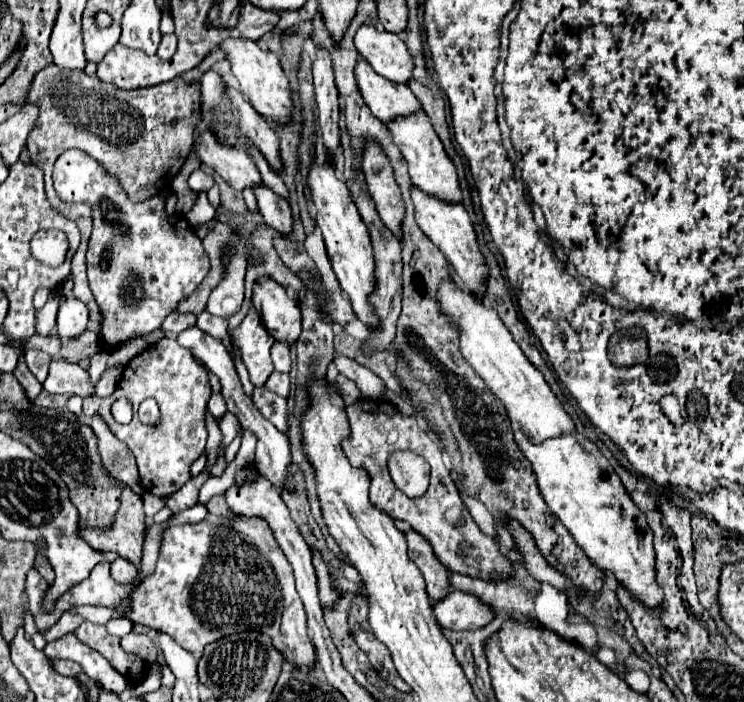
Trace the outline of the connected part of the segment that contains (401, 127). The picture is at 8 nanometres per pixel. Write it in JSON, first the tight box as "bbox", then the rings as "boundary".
{"bbox":[386,108,462,202],"boundary":[[[418,108],[416,112],[412,112],[408,116],[396,116],[394,120],[386,122],[386,126],[388,126],[388,132],[390,132],[394,144],[400,148],[402,156],[408,162],[412,184],[416,184],[420,190],[424,190],[428,194],[434,194],[442,200],[462,202],[456,168],[454,168],[452,160],[448,158],[448,154],[444,152],[444,146],[442,146],[438,134],[436,134],[428,114],[422,108]]]}

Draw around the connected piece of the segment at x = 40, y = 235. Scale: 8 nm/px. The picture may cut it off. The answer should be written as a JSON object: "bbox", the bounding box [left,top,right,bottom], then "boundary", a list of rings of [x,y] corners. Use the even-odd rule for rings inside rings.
{"bbox":[30,230,68,268],"boundary":[[[40,230],[30,240],[32,258],[48,268],[58,268],[64,264],[68,252],[68,238],[60,230]]]}

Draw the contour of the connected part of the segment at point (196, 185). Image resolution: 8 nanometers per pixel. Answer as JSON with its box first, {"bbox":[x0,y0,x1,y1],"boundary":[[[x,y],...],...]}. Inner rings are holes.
{"bbox":[188,170,214,192],"boundary":[[[194,170],[194,172],[190,174],[190,180],[188,180],[190,188],[192,188],[192,190],[196,190],[196,192],[200,192],[200,190],[210,190],[212,182],[214,182],[214,180],[212,180],[212,176],[204,174],[202,170]]]}

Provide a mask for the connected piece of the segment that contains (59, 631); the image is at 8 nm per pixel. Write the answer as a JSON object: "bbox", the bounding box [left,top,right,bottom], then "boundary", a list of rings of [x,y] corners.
{"bbox":[42,612,82,642],"boundary":[[[66,612],[66,614],[58,620],[58,624],[52,626],[52,628],[48,628],[46,632],[42,632],[42,636],[50,642],[50,640],[56,640],[56,636],[62,636],[62,634],[66,634],[66,632],[74,632],[80,624],[82,624],[82,618],[80,618],[80,616]]]}

